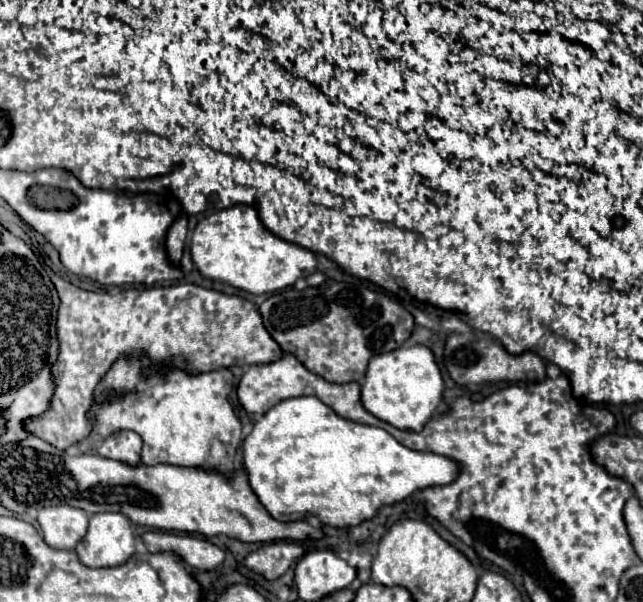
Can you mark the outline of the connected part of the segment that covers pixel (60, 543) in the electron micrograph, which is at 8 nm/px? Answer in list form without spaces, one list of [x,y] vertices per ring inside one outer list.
[[[70,505],[42,507],[38,511],[38,523],[44,533],[44,541],[54,549],[74,549],[74,545],[86,535],[88,513],[82,509],[70,509]]]

